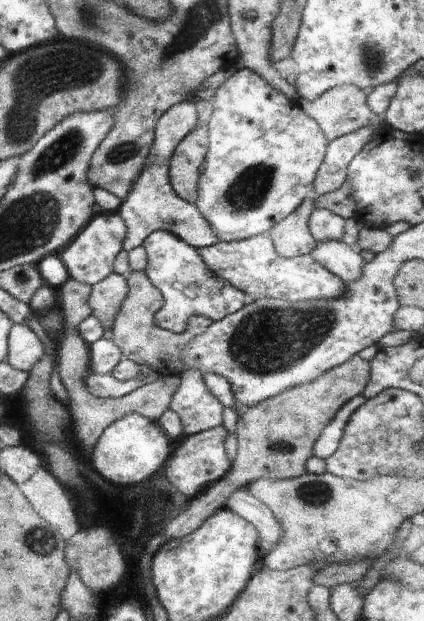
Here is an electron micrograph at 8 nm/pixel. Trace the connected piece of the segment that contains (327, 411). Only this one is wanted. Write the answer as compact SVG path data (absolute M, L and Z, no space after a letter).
M352 356L350 360L330 368L312 382L300 384L290 388L274 398L268 398L256 406L244 407L235 420L235 435L237 438L237 452L232 470L220 480L205 489L194 500L188 502L186 512L178 514L176 520L168 521L164 536L167 540L190 534L192 528L201 525L206 516L220 510L230 494L238 488L244 488L260 478L280 480L302 476L306 474L306 461L313 456L313 446L320 432L334 420L336 413L349 400L362 395L370 378L369 361Z

